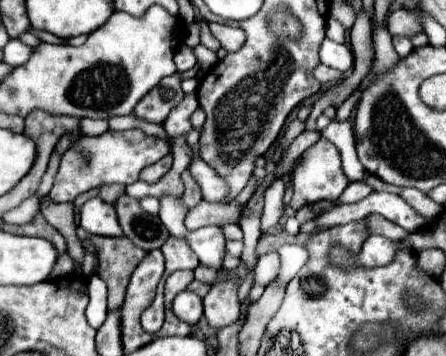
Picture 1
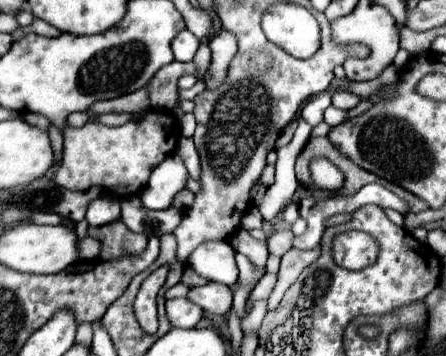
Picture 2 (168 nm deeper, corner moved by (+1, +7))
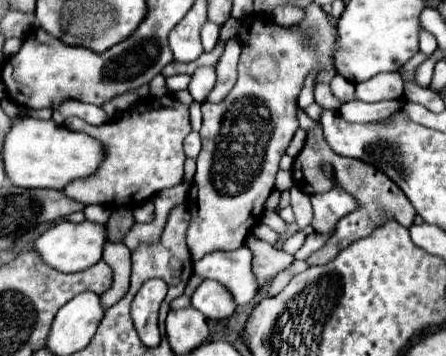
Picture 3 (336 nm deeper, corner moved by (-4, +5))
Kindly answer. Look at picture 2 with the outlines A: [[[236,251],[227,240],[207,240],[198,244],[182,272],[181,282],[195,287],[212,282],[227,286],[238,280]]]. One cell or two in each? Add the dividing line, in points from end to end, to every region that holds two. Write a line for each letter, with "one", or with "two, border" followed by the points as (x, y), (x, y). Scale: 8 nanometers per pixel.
A: two, border (187, 264), (200, 275), (210, 280)

